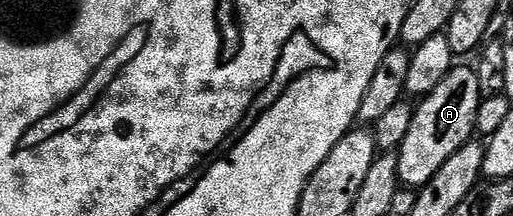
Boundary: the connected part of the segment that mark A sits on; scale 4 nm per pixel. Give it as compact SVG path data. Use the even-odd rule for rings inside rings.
M462 64L436 84L431 94L417 103L412 120L412 128L408 128L408 136L404 136L404 144L398 147L398 181L406 188L421 188L436 176L443 166L444 160L452 156L466 142L475 137L474 121L480 108L483 96L480 92L480 80L477 69L470 70Z

